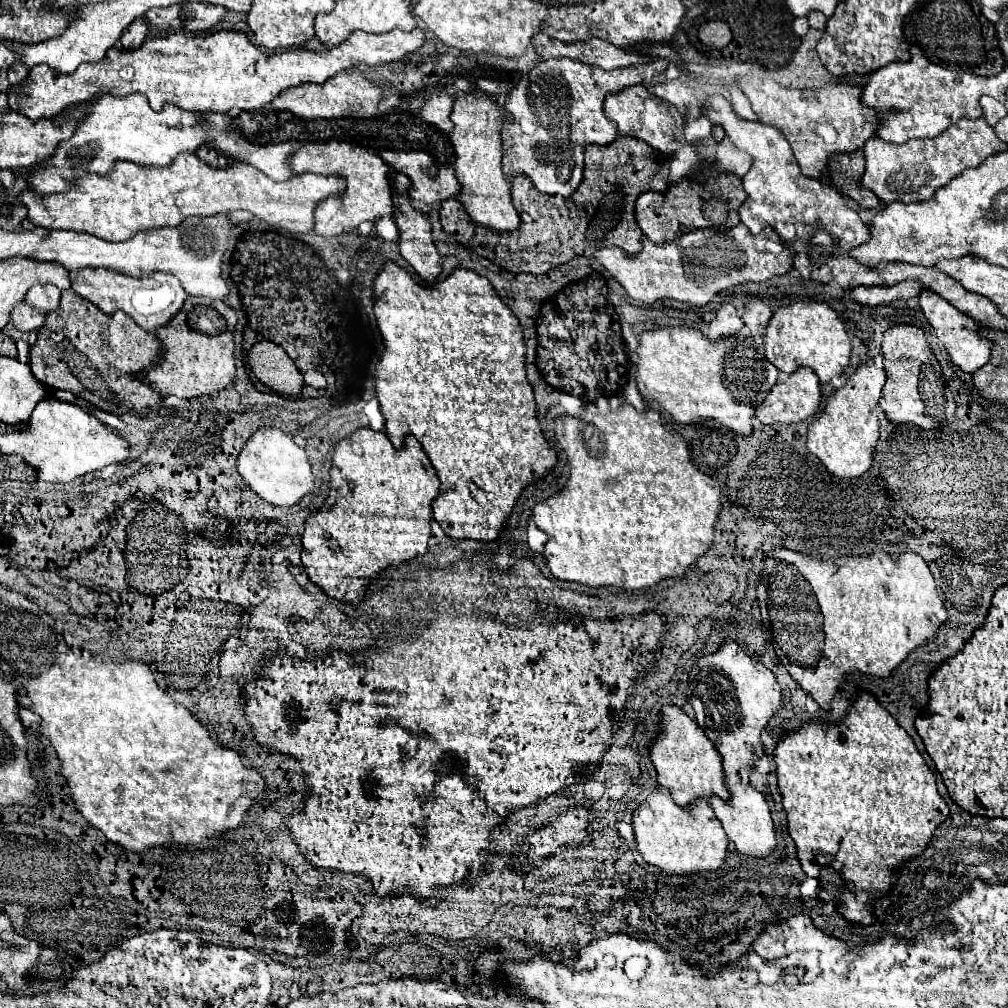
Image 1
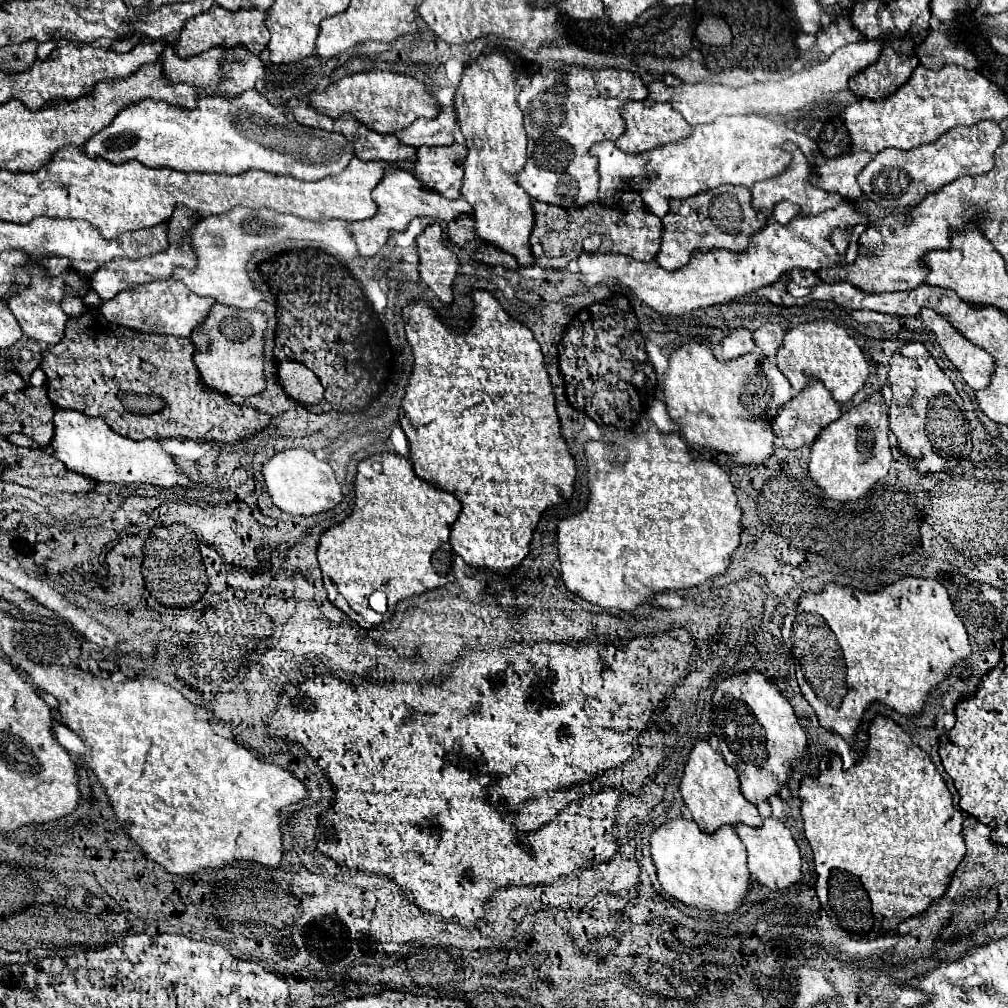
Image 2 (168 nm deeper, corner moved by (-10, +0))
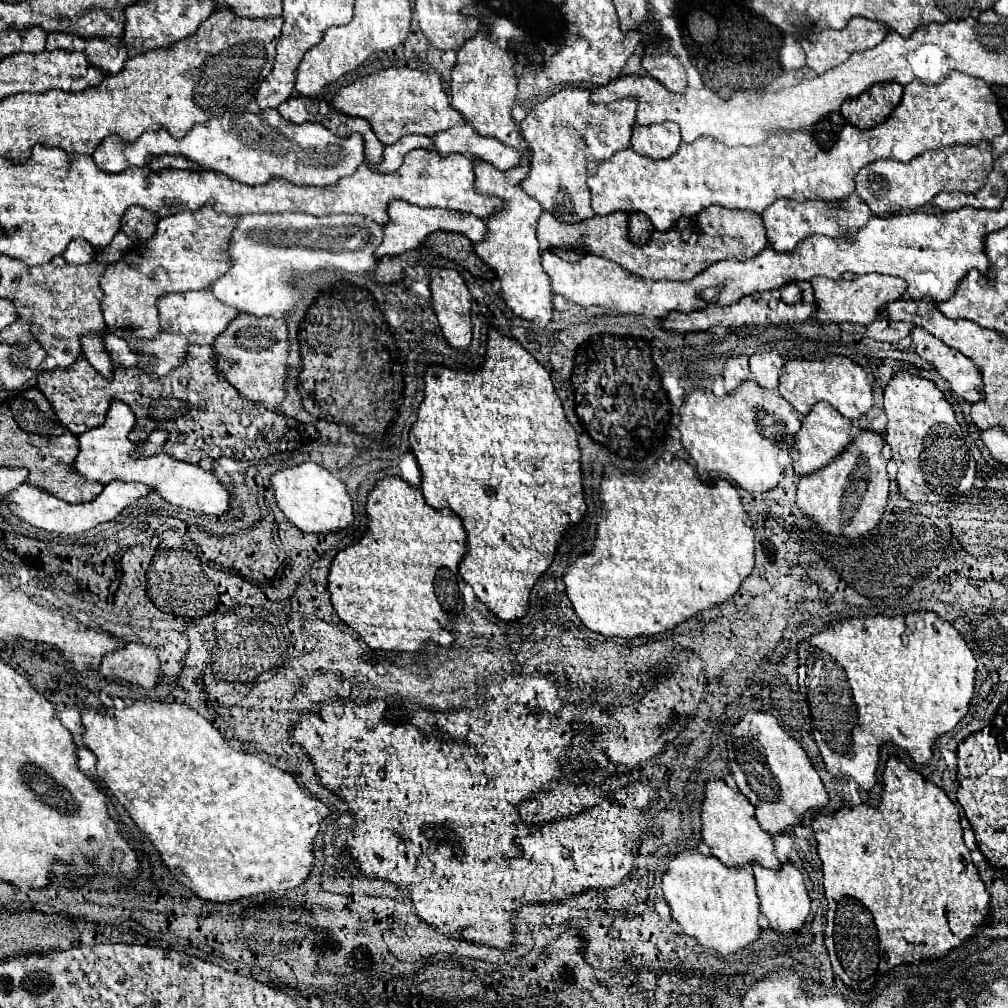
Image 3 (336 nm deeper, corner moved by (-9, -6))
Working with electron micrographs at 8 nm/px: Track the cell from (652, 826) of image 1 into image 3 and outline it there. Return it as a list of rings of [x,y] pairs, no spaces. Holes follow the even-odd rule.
[[[684,849],[668,861],[668,869],[662,875],[662,891],[682,931],[700,945],[712,947],[722,955],[744,949],[760,933],[760,903],[750,867],[726,867],[714,855],[704,855],[698,849]]]

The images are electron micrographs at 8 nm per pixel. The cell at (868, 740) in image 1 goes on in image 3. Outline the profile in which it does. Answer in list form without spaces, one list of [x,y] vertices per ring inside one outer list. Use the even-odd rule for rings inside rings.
[[[890,755],[882,773],[884,779],[884,787],[882,787],[882,803],[878,807],[870,807],[866,803],[850,807],[850,805],[842,805],[840,809],[836,809],[830,815],[824,813],[814,813],[812,817],[812,829],[818,841],[818,857],[822,861],[822,873],[824,873],[824,897],[828,899],[828,913],[826,913],[826,943],[830,943],[830,923],[834,923],[834,947],[836,947],[836,955],[838,961],[842,963],[844,971],[842,971],[842,979],[846,979],[846,983],[850,983],[850,987],[854,991],[862,991],[872,983],[872,975],[880,975],[886,973],[894,967],[898,967],[900,963],[918,963],[922,959],[938,959],[942,955],[946,955],[950,949],[958,947],[960,943],[964,943],[968,937],[972,937],[974,933],[978,933],[976,925],[984,923],[988,919],[988,891],[984,889],[984,883],[978,877],[976,867],[972,865],[972,857],[970,857],[970,849],[964,845],[962,841],[962,825],[960,825],[960,817],[958,817],[958,809],[956,805],[948,799],[948,795],[936,787],[932,783],[932,779],[920,775],[918,771],[910,769],[900,757]]]

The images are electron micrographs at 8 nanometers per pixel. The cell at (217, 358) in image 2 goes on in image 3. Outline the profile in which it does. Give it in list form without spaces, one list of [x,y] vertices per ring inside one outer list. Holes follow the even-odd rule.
[[[240,313],[236,319],[230,321],[230,327],[218,335],[214,341],[214,351],[218,355],[216,369],[218,373],[228,379],[230,385],[238,393],[244,395],[244,399],[254,403],[264,403],[266,407],[274,409],[280,405],[284,397],[284,373],[288,365],[288,345],[286,345],[286,321],[274,319],[274,317],[254,317]]]

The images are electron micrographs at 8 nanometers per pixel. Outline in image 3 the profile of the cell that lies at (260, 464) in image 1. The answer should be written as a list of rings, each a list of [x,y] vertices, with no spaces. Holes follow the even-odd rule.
[[[300,463],[280,469],[272,475],[270,483],[280,511],[304,533],[328,533],[352,523],[352,499],[346,493],[346,485],[316,463]]]

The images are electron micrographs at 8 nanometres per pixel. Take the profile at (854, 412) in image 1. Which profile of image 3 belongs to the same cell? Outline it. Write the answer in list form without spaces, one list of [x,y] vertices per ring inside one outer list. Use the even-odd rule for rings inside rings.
[[[860,431],[852,443],[830,467],[806,475],[798,483],[798,507],[812,517],[820,531],[844,537],[858,537],[872,531],[884,515],[888,499],[888,471],[882,455],[884,439],[878,431]]]

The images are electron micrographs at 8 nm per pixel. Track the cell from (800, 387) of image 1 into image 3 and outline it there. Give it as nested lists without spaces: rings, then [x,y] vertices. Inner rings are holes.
[[[818,401],[812,407],[812,411],[808,415],[804,415],[802,427],[800,427],[798,435],[794,437],[794,451],[790,451],[794,471],[800,475],[808,475],[808,473],[814,473],[816,469],[828,465],[840,451],[844,451],[852,443],[850,427],[852,427],[850,419],[846,419],[838,411],[834,411],[834,407],[830,407],[830,403]]]

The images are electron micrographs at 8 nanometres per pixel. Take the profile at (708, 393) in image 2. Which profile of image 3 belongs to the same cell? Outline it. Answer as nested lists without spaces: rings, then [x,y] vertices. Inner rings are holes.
[[[752,379],[742,381],[736,393],[724,397],[716,397],[702,387],[686,391],[678,417],[682,445],[696,461],[698,475],[706,481],[710,481],[712,475],[724,477],[750,493],[764,493],[774,489],[780,475],[792,467],[790,449],[794,445],[794,435],[800,429],[802,415],[798,415],[774,389],[760,387]],[[734,395],[740,397],[740,403],[736,403]],[[742,399],[754,399],[754,407],[746,407]]]

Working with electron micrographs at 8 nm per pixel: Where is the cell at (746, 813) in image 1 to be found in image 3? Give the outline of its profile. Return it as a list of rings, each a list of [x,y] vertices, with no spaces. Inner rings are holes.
[[[788,861],[788,863],[782,863],[778,867],[778,871],[774,871],[774,869],[762,867],[760,863],[752,863],[752,871],[756,877],[762,913],[770,921],[770,927],[776,931],[782,931],[782,933],[798,931],[810,913],[810,897],[808,897],[806,887],[804,887],[802,873],[796,869],[796,865]]]

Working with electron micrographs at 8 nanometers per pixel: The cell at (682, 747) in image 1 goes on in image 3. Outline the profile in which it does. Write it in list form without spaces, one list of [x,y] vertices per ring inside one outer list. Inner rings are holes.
[[[712,779],[704,783],[704,799],[700,809],[702,819],[702,841],[710,847],[710,853],[728,867],[746,863],[760,863],[770,869],[778,869],[780,861],[774,855],[772,835],[766,835],[754,817],[754,807],[740,791],[726,785],[724,779]]]

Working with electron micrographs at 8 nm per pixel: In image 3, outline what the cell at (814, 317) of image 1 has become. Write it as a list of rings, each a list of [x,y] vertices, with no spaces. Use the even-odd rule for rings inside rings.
[[[828,355],[826,359],[816,359],[816,361],[794,357],[786,361],[778,391],[802,415],[806,415],[812,409],[812,405],[818,401],[828,401],[838,413],[842,413],[848,419],[856,419],[872,407],[872,383],[868,375],[858,363],[854,363],[844,355],[836,357]]]

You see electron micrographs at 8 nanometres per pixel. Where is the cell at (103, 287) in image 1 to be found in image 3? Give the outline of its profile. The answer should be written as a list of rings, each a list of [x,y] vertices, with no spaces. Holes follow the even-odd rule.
[[[200,289],[190,293],[164,295],[162,299],[158,299],[158,315],[164,333],[186,335],[186,339],[190,339],[190,345],[212,345],[216,335],[220,335],[228,327],[228,323],[238,315],[238,311],[218,301],[208,289]]]

